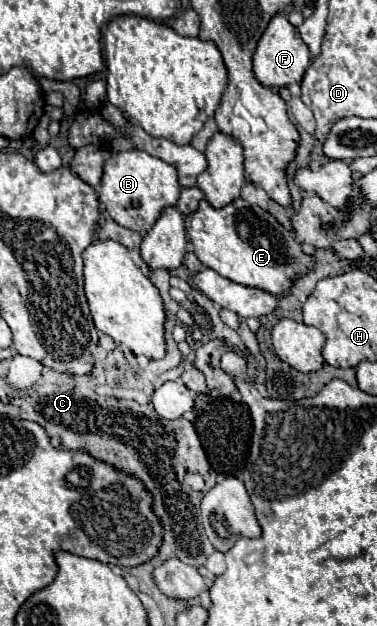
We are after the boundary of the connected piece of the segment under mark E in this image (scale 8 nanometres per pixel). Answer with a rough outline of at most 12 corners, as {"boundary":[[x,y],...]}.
{"boundary":[[242,198],[202,200],[186,232],[204,266],[288,294],[312,256]]}

